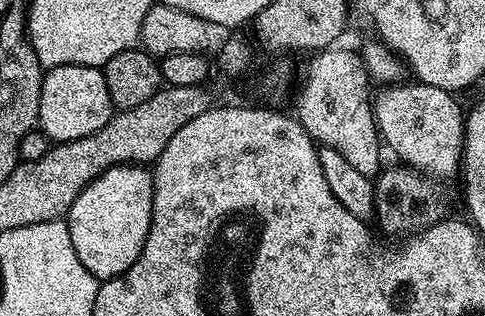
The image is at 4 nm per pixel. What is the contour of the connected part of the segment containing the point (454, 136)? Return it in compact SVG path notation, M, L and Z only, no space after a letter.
M417 81L390 83L383 86L379 94L373 98L376 127L380 130L383 144L388 145L401 157L399 159L405 166L411 167L418 173L427 175L433 179L448 183L452 176L459 174L464 159L464 124L466 117L460 109L458 100L453 94L444 88L433 87L430 84L422 84Z

